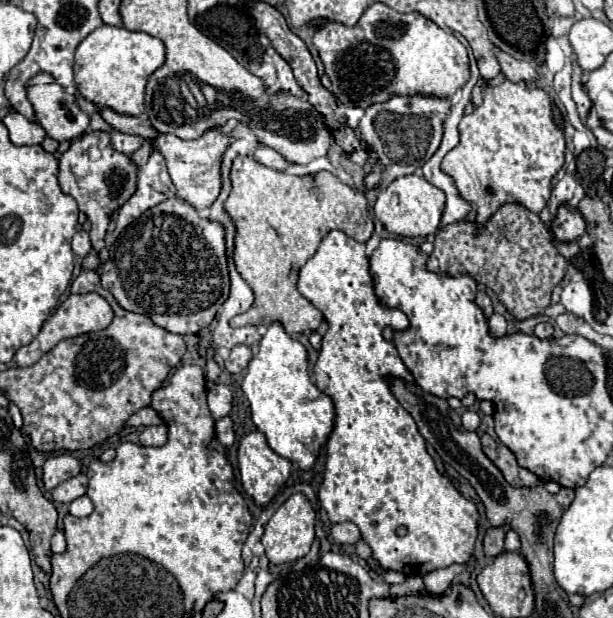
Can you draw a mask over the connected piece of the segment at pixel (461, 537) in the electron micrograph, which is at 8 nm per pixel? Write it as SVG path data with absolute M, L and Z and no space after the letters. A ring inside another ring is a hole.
M330 231L322 239L316 255L308 259L298 275L300 293L324 313L324 319L328 323L328 331L322 337L320 357L314 365L314 379L316 387L334 403L334 429L326 441L326 471L318 499L332 523L352 521L354 525L358 525L362 539L372 547L372 557L382 565L382 569L398 571L408 577L422 577L452 563L470 561L480 517L476 505L464 499L448 477L438 473L430 453L426 451L424 437L416 429L414 419L396 401L384 379L384 375L392 375L412 381L412 375L404 367L396 347L382 337L384 327L402 331L408 327L408 319L402 311L380 305L374 293L364 251L364 243L354 241L342 231ZM400 525L408 529L404 537L396 535L396 529Z

